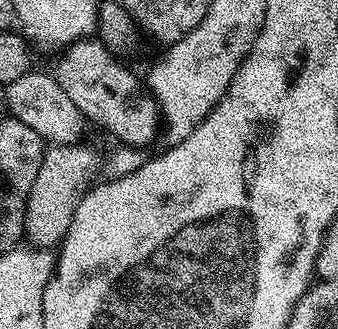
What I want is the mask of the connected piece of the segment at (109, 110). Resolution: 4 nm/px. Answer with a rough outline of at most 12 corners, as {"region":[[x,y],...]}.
{"region":[[97,37],[53,74],[88,124],[122,146],[160,138],[155,96]]}

